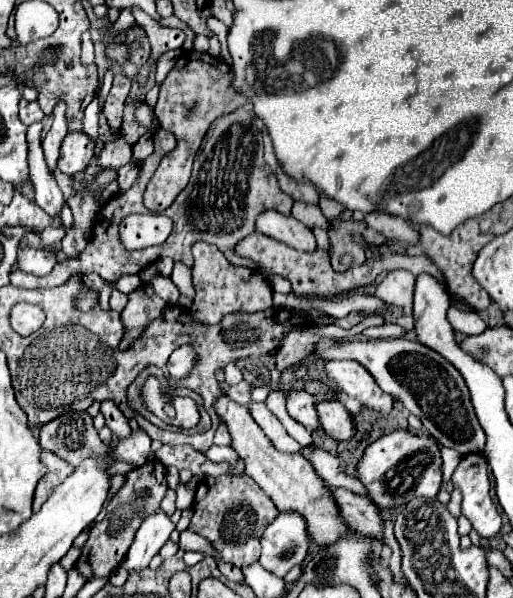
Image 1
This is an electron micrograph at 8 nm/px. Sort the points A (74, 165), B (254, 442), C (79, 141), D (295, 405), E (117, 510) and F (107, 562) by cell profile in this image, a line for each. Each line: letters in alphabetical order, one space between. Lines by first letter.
A C
B
D
E F

